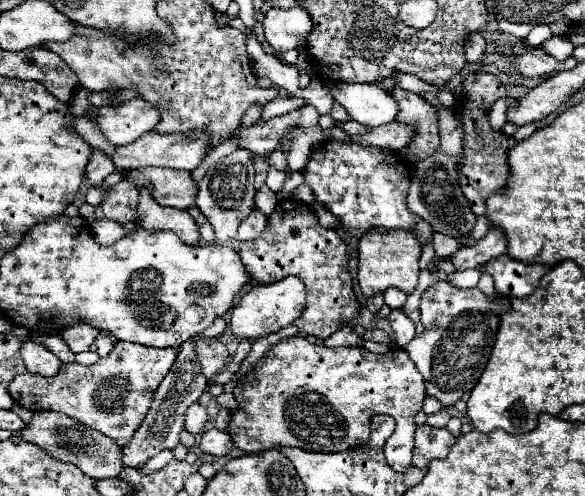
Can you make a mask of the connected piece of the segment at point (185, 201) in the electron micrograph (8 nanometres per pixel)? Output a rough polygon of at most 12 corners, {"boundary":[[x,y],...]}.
{"boundary":[[136,168],[126,180],[152,186],[160,206],[194,206],[196,182],[190,172]]}

